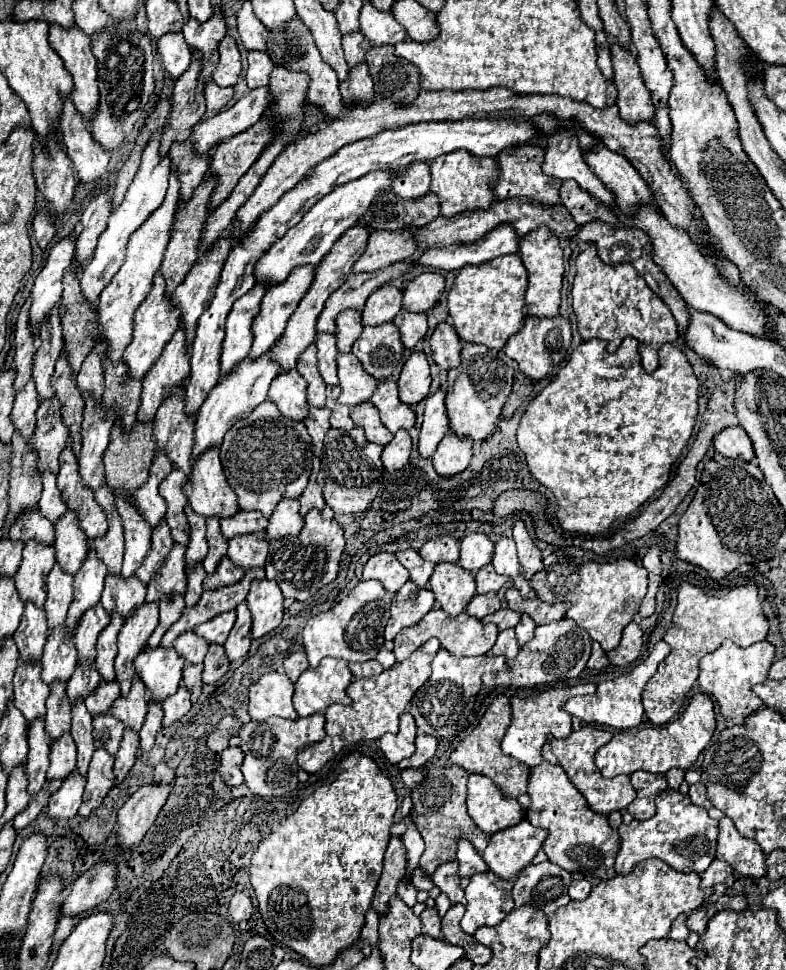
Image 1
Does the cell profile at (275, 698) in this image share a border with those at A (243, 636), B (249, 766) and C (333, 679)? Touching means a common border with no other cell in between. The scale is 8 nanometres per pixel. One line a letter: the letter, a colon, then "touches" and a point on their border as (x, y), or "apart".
A: apart
B: touches (275, 716)
C: touches (292, 701)

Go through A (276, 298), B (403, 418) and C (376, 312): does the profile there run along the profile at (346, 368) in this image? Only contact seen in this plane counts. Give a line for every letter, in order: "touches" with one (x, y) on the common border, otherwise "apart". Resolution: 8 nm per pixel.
A: apart
B: touches (375, 391)
C: apart

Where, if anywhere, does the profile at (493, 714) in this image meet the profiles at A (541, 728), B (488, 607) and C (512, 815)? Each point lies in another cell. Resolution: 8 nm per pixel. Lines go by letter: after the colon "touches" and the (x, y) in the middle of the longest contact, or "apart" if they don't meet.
A: touches (504, 736)
B: apart
C: touches (494, 783)

